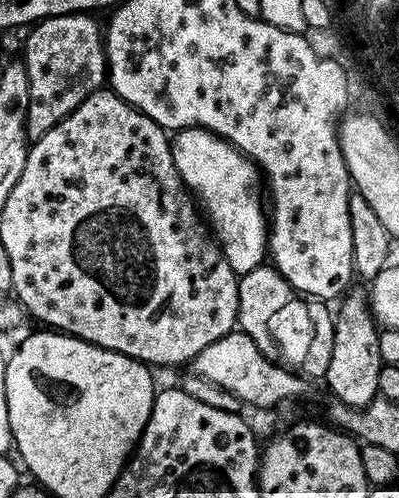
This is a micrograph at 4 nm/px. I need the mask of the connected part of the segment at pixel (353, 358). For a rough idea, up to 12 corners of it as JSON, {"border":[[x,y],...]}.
{"border":[[369,300],[338,301],[325,383],[364,408],[377,396],[380,329]]}

